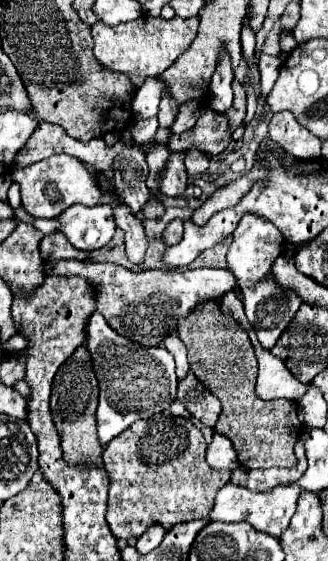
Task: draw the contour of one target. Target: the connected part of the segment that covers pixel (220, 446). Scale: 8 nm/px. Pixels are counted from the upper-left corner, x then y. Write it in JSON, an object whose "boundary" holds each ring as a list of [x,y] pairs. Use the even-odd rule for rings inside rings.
{"boundary":[[[214,433],[214,439],[206,449],[206,461],[212,469],[220,469],[220,471],[234,471],[240,467],[234,443],[220,433]]]}

